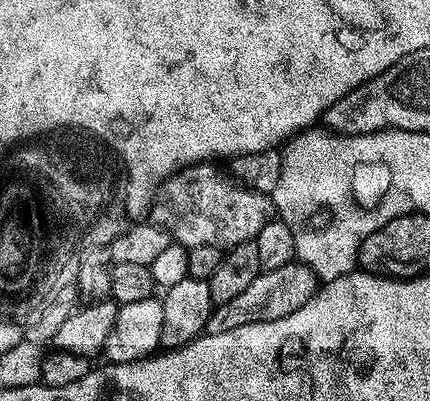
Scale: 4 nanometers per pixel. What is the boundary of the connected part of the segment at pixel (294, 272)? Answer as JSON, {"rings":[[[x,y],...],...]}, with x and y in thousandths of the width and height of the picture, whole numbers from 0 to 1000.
{"rings":[[[679,651],[672,661],[653,661],[653,671],[612,676],[570,718],[542,751],[502,763],[491,778],[481,803],[479,833],[502,835],[523,830],[533,820],[551,820],[560,810],[581,805],[614,805],[616,800],[644,800],[653,791],[672,791],[672,781],[691,781],[719,741],[728,741],[747,713],[747,698],[693,651]]]}

